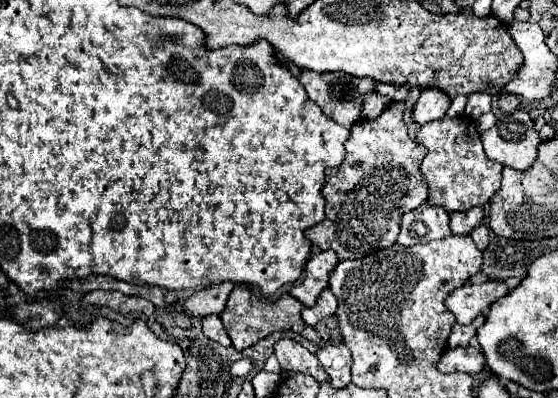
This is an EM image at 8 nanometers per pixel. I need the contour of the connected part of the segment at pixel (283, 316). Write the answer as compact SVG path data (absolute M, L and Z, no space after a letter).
M237 285L231 291L231 295L227 299L227 305L225 305L225 309L223 309L223 313L219 317L221 317L221 321L223 321L225 329L227 329L227 335L231 337L233 347L237 351L243 351L243 349L251 347L255 341L259 341L259 339L263 339L269 333L279 331L279 329L299 333L305 339L317 343L319 341L319 333L313 327L303 323L301 307L303 305L295 297L291 297L291 295L279 295L275 299L267 299L267 297L257 295L249 285Z

